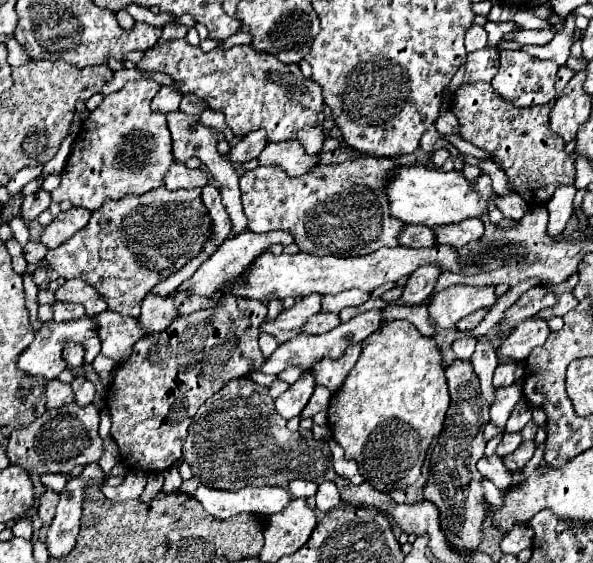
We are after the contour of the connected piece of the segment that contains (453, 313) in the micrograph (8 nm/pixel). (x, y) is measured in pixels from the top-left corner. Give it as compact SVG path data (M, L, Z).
M449 286L441 292L433 292L429 300L429 318L439 328L453 328L461 318L471 312L495 304L493 286Z

